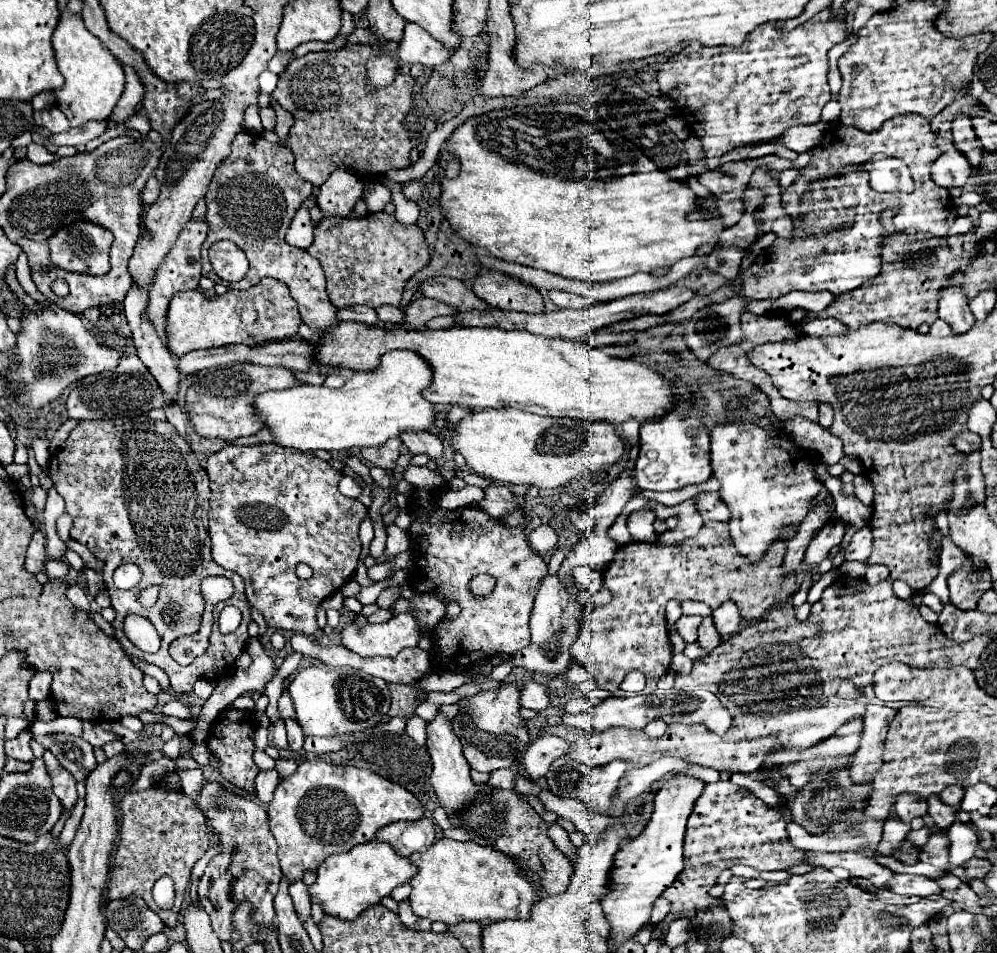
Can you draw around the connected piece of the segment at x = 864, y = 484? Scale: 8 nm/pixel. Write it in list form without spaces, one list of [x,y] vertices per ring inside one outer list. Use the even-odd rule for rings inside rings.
[[[855,475],[853,485],[855,485],[855,497],[857,497],[863,505],[871,507],[875,493],[873,493],[873,485],[869,483],[869,479],[867,479],[865,475]]]

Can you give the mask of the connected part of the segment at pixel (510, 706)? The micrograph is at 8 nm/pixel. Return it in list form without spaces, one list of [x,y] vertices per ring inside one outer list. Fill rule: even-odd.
[[[501,683],[497,689],[479,691],[473,697],[459,701],[459,711],[453,719],[453,731],[463,743],[463,753],[471,769],[491,773],[501,767],[511,767],[515,757],[523,757],[529,747],[529,731],[519,715],[521,689],[517,683]]]

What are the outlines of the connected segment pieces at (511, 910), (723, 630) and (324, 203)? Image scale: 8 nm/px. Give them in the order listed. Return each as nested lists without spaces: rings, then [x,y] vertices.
[[[439,839],[435,841],[427,851],[423,853],[413,853],[411,863],[419,867],[419,873],[409,881],[413,891],[409,895],[413,913],[419,917],[427,917],[429,921],[443,921],[447,925],[455,925],[461,921],[503,921],[503,919],[529,919],[531,917],[531,907],[537,901],[539,895],[543,895],[543,885],[541,877],[535,871],[523,869],[517,859],[511,855],[499,853],[491,845],[483,847],[473,841],[453,841],[453,839]]]
[[[725,601],[721,607],[717,607],[713,611],[713,621],[717,625],[719,635],[725,635],[725,637],[733,635],[741,623],[741,615],[737,611],[737,605],[733,601]]]
[[[337,169],[319,187],[317,205],[325,215],[347,217],[363,195],[363,183],[349,169]]]

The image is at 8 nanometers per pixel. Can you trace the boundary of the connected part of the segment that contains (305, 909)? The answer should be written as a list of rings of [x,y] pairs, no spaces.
[[[297,881],[297,883],[289,885],[289,895],[293,897],[293,905],[295,905],[295,913],[297,913],[299,921],[311,919],[311,895],[309,895],[309,887],[303,881]]]

